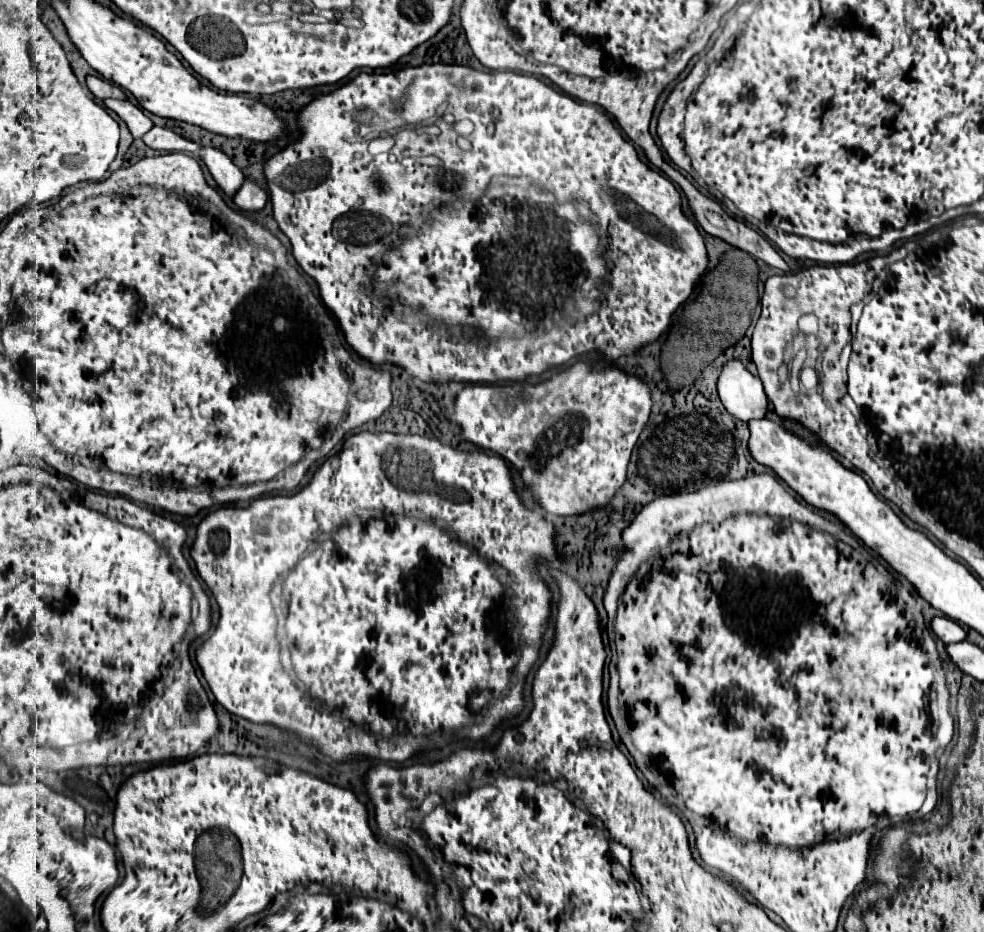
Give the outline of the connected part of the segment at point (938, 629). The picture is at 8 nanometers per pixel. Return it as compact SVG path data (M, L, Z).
M934 618L930 628L944 644L956 644L956 642L964 642L966 640L964 628L958 622L950 620L950 618Z

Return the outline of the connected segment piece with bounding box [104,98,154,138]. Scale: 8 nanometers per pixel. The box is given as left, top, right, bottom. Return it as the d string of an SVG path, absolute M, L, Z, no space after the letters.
M108 98L108 100L104 100L104 104L106 104L110 110L114 110L114 112L128 124L128 128L130 128L130 132L132 132L134 138L142 138L142 136L148 132L148 128L154 126L152 120L150 120L138 106L134 106L134 104L128 102L128 100Z

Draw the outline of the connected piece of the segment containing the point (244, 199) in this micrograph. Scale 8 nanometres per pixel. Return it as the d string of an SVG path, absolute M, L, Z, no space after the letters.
M252 176L244 178L244 184L240 186L240 190L234 196L234 202L240 210L244 212L256 212L262 210L264 204L268 200L268 194L262 186L258 186L258 182Z

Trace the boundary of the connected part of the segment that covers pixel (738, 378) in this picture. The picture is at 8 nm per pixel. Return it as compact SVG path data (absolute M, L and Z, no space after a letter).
M726 360L718 376L718 394L724 408L742 422L764 418L768 398L758 376L748 372L742 360Z

